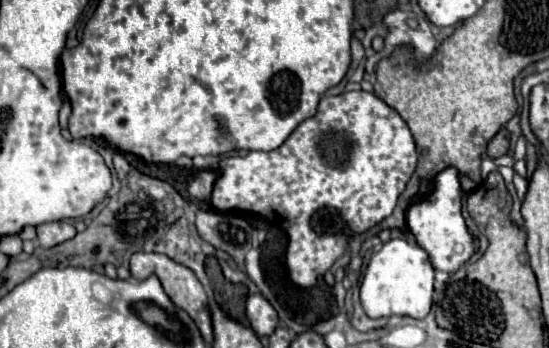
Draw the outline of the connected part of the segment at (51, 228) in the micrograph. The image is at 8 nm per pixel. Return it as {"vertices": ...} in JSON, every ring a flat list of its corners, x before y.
{"vertices":[[48,222,48,224,40,224,36,226,36,234,38,234,38,242,42,248,52,248,64,240,70,240,76,236,76,228,70,222]]}

